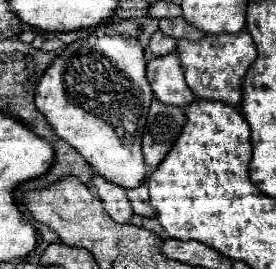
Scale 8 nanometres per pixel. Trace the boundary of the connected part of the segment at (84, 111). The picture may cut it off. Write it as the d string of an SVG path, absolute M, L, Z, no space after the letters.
M89 34L87 38L71 42L53 60L35 90L35 106L43 112L55 134L71 144L99 176L123 188L135 188L147 178L147 166L141 154L141 136L149 104L153 100L153 90L145 78L145 64L145 50L135 38L119 34Z

